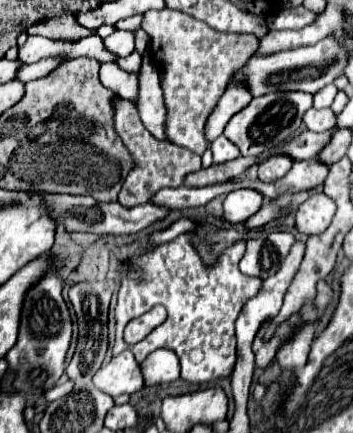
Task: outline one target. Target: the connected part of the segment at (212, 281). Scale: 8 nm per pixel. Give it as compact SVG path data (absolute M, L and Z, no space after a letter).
M185 232L167 244L161 244L149 254L128 258L133 264L133 274L121 282L115 306L115 346L113 356L121 354L127 344L123 342L123 328L131 318L145 314L151 306L163 304L167 308L167 320L157 326L141 342L133 344L137 364L141 364L153 350L171 348L179 354L181 374L191 382L211 382L227 378L233 372L237 360L235 348L235 320L249 298L261 290L263 280L241 274L239 260L245 254L245 240L237 240L221 252L211 264L203 264L197 248L191 244L193 234Z

